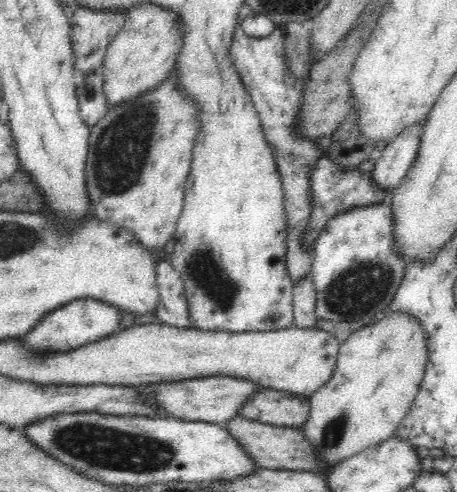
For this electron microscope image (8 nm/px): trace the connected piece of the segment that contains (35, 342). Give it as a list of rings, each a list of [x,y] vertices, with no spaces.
[[[92,298],[71,301],[48,312],[36,327],[22,337],[23,344],[37,353],[62,353],[108,337],[121,328],[123,311]]]

